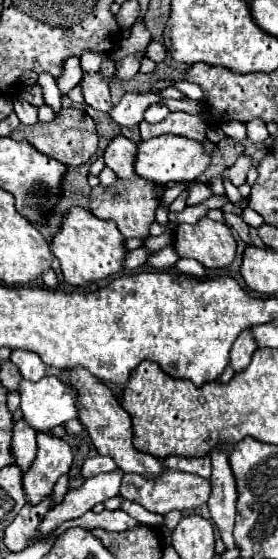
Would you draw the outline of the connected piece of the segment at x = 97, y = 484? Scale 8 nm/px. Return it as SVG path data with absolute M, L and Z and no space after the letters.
M115 469L111 473L101 473L91 479L85 479L85 483L81 487L67 491L65 499L45 515L39 531L45 535L47 531L55 529L59 523L81 517L93 505L103 503L109 497L115 497L119 493L121 477L123 477L123 471Z

